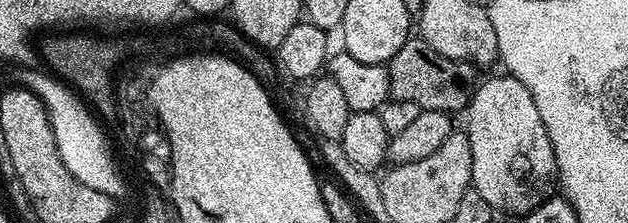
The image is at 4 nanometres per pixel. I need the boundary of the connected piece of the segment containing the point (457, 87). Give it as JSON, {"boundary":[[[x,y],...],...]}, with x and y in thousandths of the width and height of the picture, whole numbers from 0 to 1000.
{"boundary":[[[666,157],[651,161],[640,211],[616,278],[618,350],[621,354],[619,439],[627,453],[659,462],[669,489],[704,498],[705,507],[731,511],[729,498],[744,493],[745,457],[758,413],[761,377],[760,296],[750,274],[725,274],[710,265],[691,229]]]}

